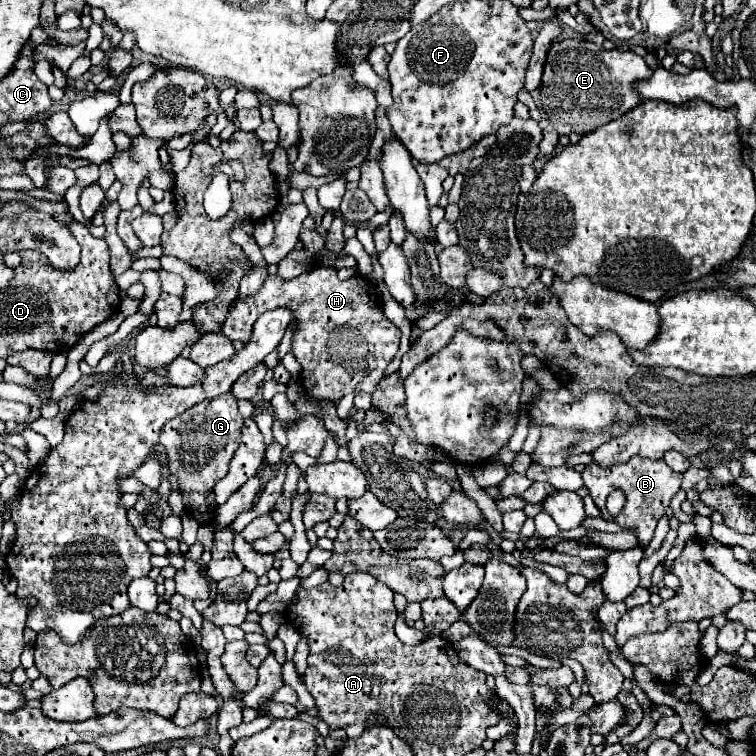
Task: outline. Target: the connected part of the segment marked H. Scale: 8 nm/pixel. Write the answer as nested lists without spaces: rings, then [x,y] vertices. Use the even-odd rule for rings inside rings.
[[[315,266],[311,272],[305,272],[289,282],[281,280],[279,276],[267,276],[263,286],[253,296],[239,296],[235,300],[235,304],[231,304],[221,332],[229,340],[233,340],[233,342],[239,340],[245,344],[251,338],[255,320],[263,312],[275,310],[275,308],[289,308],[293,312],[291,320],[297,320],[293,342],[291,342],[291,352],[293,352],[295,360],[301,364],[301,384],[309,396],[313,396],[317,400],[337,402],[339,398],[343,398],[349,392],[353,392],[353,394],[359,394],[359,392],[373,394],[375,392],[375,386],[383,378],[385,366],[397,354],[401,332],[385,318],[385,314],[379,306],[377,290],[367,278],[353,276],[349,280],[339,280],[337,270],[325,268],[325,266]]]

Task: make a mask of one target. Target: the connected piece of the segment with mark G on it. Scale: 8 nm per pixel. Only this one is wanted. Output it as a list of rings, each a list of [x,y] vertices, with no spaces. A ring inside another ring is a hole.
[[[225,392],[225,396],[195,404],[181,416],[169,420],[161,430],[161,444],[171,460],[169,472],[179,478],[187,512],[201,524],[213,522],[213,516],[209,516],[211,506],[207,504],[205,496],[229,472],[229,462],[241,440],[241,426],[243,416],[237,410],[237,400],[231,392]]]

